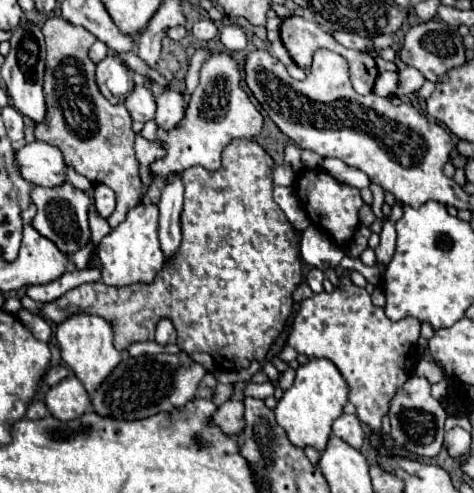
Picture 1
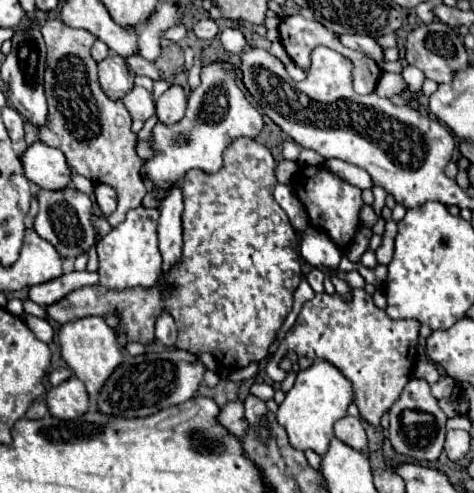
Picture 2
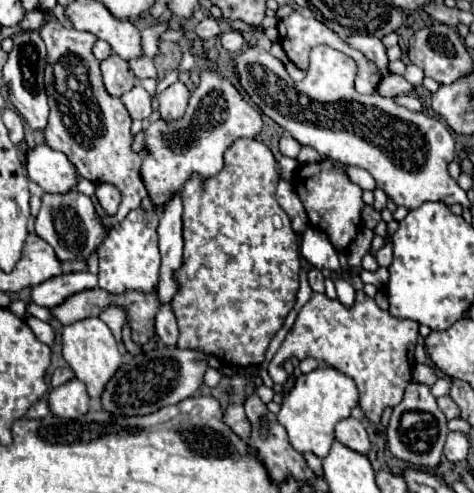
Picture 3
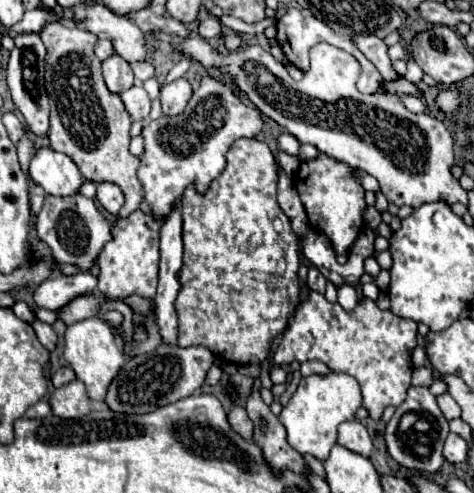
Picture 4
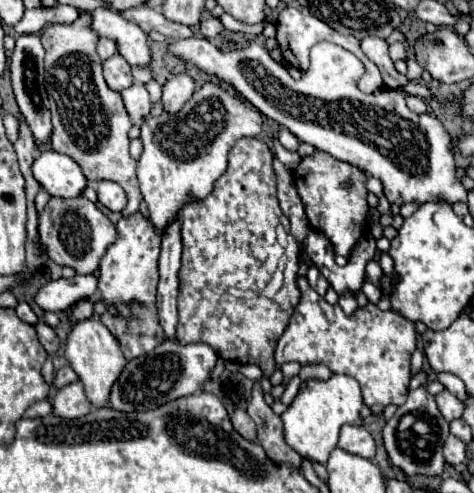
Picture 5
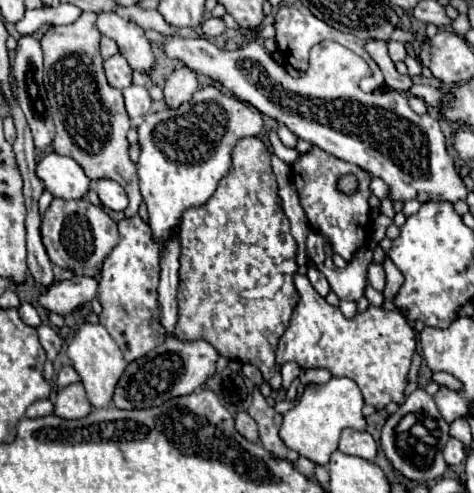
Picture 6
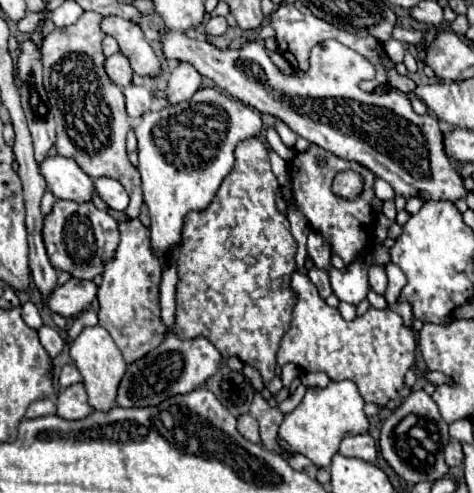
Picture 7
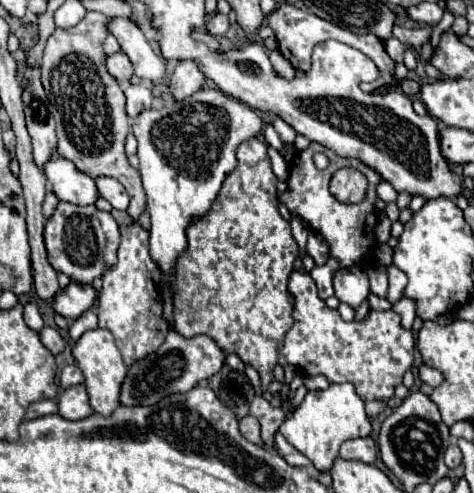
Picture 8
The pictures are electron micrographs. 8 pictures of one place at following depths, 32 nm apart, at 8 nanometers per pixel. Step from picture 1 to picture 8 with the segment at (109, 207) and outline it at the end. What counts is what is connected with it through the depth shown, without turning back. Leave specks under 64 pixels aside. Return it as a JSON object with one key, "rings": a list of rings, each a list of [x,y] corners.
{"rings":[[[98,176],[96,184],[100,188],[100,196],[106,198],[116,210],[126,210],[128,208],[128,192],[126,188],[116,180],[116,178],[108,178],[108,176]]]}

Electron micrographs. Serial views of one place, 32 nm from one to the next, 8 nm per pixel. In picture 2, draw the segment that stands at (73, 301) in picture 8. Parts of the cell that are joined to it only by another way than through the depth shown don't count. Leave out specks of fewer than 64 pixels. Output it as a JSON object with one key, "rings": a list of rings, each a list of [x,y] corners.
{"rings":[[[68,272],[62,274],[54,280],[48,280],[44,284],[32,286],[30,288],[30,300],[34,300],[40,306],[52,306],[56,302],[60,302],[66,294],[84,288],[84,286],[94,286],[98,284],[98,274],[96,272]]]}

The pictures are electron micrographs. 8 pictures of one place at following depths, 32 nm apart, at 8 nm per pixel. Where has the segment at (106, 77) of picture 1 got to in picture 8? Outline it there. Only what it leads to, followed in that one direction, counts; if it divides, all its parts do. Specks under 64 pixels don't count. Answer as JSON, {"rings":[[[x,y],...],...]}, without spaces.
{"rings":[[[116,52],[112,56],[108,56],[108,62],[106,62],[106,68],[108,72],[122,84],[126,84],[130,80],[130,76],[134,74],[132,72],[132,62],[130,58],[124,54],[124,52]]]}

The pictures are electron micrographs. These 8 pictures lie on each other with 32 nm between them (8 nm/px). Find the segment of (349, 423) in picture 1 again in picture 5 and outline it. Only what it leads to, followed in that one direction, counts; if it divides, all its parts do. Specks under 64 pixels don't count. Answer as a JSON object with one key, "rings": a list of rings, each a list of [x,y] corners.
{"rings":[[[344,426],[340,430],[338,448],[342,448],[344,452],[350,452],[350,454],[368,458],[368,460],[372,460],[374,454],[376,454],[376,444],[374,444],[370,432],[366,428],[362,428],[362,426],[360,428]]]}

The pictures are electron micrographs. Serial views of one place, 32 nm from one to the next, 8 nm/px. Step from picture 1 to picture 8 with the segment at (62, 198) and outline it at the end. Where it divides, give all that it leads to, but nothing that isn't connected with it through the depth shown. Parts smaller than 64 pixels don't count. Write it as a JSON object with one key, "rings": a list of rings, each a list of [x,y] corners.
{"rings":[[[60,202],[54,216],[46,222],[44,230],[48,262],[56,272],[70,276],[78,284],[92,284],[94,278],[102,278],[106,270],[116,264],[116,250],[120,244],[118,224],[108,212],[100,212],[96,206],[74,206]]]}

